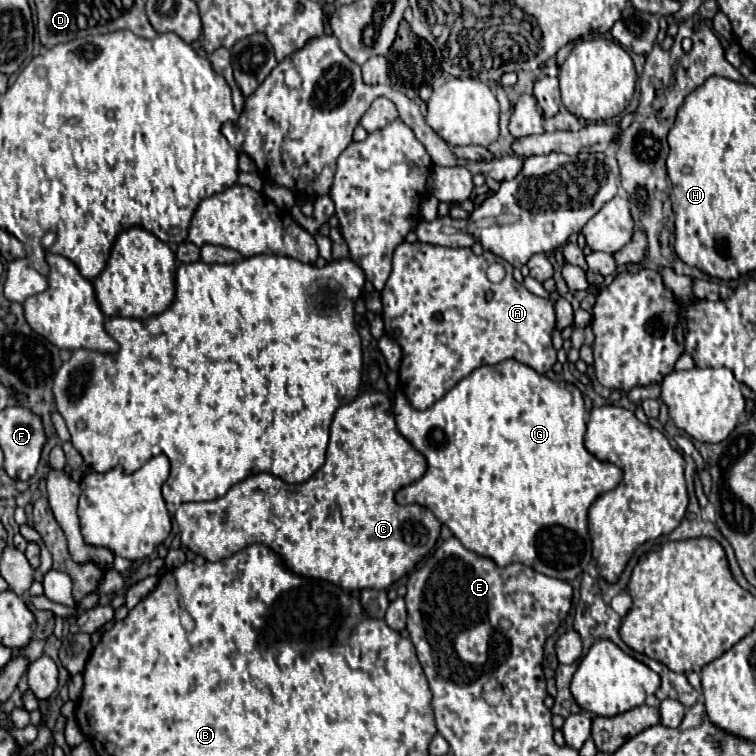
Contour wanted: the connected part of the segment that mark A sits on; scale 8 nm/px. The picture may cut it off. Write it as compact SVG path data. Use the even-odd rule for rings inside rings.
M420 241L400 243L394 251L392 273L382 289L382 307L384 331L402 347L400 387L414 409L428 409L458 381L482 365L516 359L538 373L546 373L556 363L556 349L552 347L556 315L552 311L552 301L536 297L522 283L514 281L512 265L488 251L474 255L472 249L448 249ZM492 263L500 263L506 269L506 277L500 283L490 283L486 277L486 269Z

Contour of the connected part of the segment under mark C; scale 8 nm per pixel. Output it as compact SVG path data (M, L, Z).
M362 393L358 395L352 403L342 405L336 415L334 421L330 425L330 441L328 441L328 449L326 449L326 463L322 469L318 469L306 483L300 485L290 485L284 483L280 477L272 475L272 473L258 473L258 475L250 475L244 481L236 483L224 497L208 501L208 503L182 503L178 505L174 519L180 527L180 541L184 547L188 547L192 553L204 557L206 561L220 561L226 559L228 555L234 555L236 551L252 545L252 543L264 543L266 547L272 547L272 551L276 551L280 555L280 559L284 559L284 565L288 567L288 571L302 575L302 577L314 577L314 579L324 579L330 583L340 585L346 591L362 591L362 589L386 589L392 583L396 583L402 575L406 575L410 569L414 569L414 565L436 545L436 539L440 535L440 521L434 517L434 513L412 513L412 509L404 509L394 501L394 495L400 487L410 485L412 481L420 479L426 473L426 459L398 433L396 423L394 423L394 415L392 415L392 403L388 399L388 395L384 393Z

